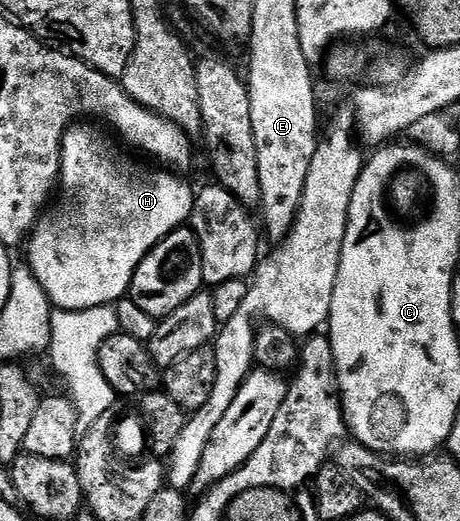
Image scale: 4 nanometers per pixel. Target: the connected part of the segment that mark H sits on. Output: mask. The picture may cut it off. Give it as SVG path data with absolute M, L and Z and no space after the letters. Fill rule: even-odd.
M76 123L63 136L59 160L59 202L57 197L36 221L25 245L26 264L56 310L97 308L124 300L141 259L145 259L145 255L149 255L151 248L161 243L165 235L186 226L195 206L195 193L179 178L182 176L171 171L150 173L147 169L134 169L125 158L115 153L103 158L103 133L94 127L99 128L91 123Z

